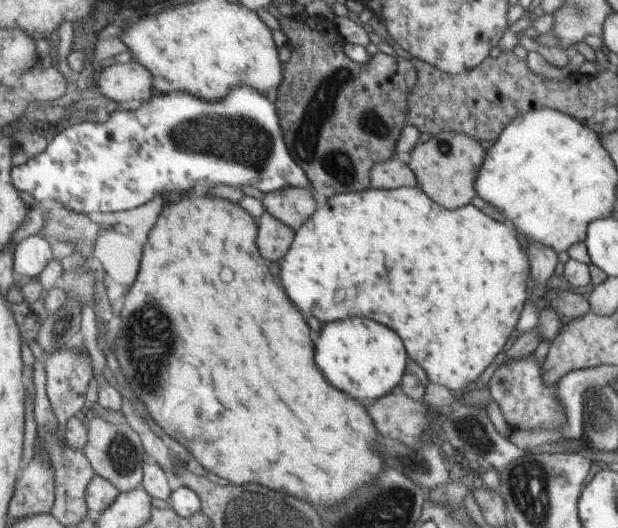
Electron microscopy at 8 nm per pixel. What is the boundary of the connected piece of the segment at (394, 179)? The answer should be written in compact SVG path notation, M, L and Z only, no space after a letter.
M392 158L376 164L369 176L371 188L396 189L418 186L418 178L408 168L404 158Z

